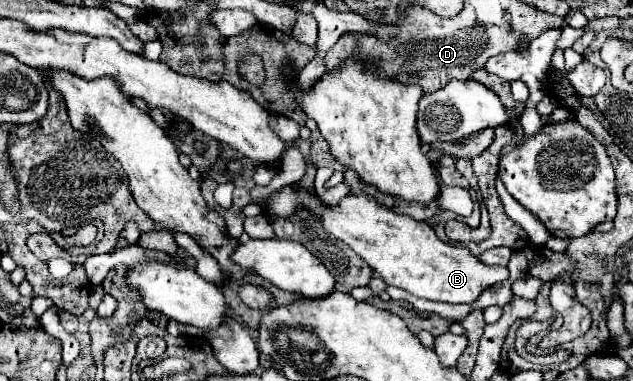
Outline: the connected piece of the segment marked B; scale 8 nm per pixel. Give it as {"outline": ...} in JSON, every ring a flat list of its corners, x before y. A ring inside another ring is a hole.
{"outline":[[288,185,258,203,268,207,272,215,280,217,288,217,300,205,312,209,320,217,324,229,346,245,350,245,376,271,376,275,384,279,384,283,428,301,442,301,454,305,474,303,482,291,508,279,506,267,488,267,466,247,440,241,426,221,416,221,406,215,398,215,388,207,378,205,366,195,346,195,340,205,330,207,326,203,316,201,310,191]]}

